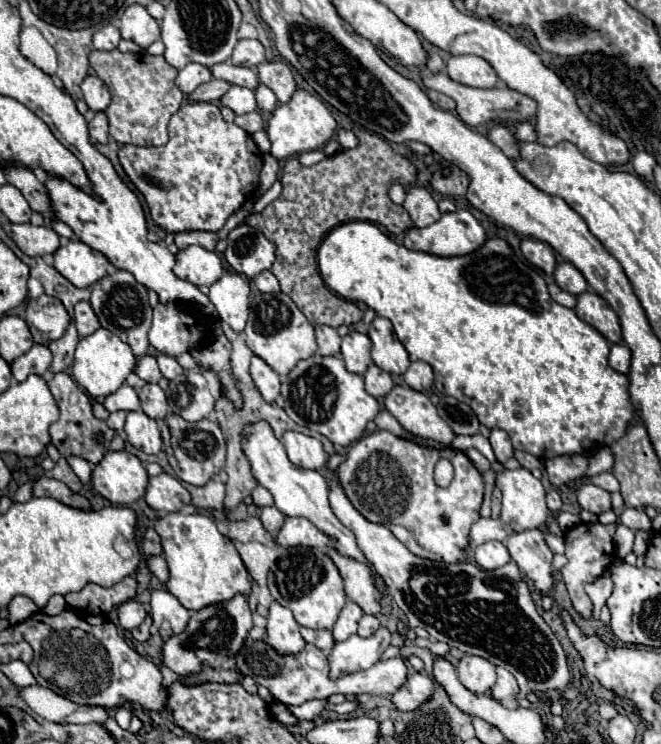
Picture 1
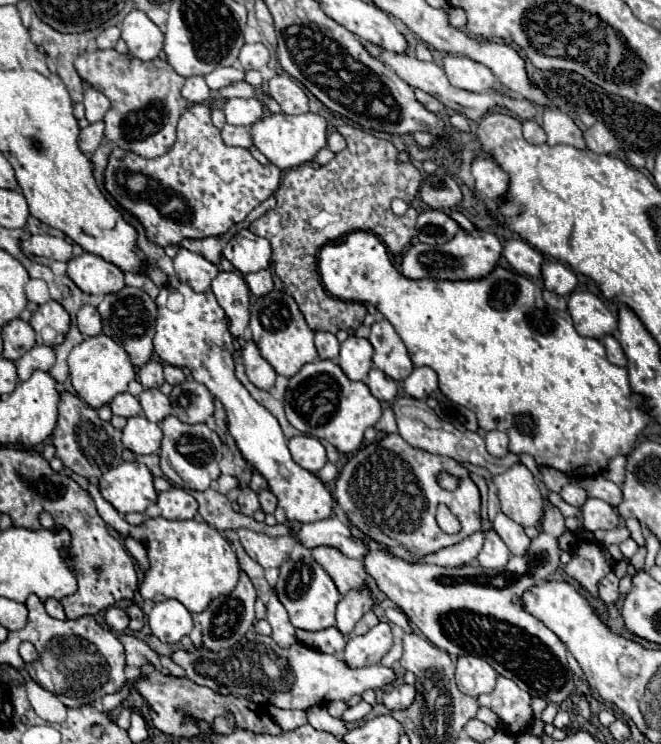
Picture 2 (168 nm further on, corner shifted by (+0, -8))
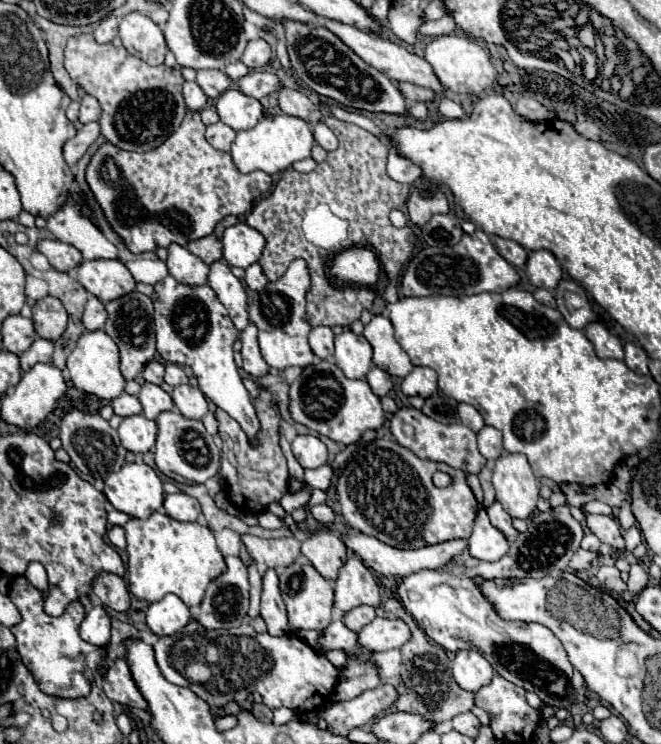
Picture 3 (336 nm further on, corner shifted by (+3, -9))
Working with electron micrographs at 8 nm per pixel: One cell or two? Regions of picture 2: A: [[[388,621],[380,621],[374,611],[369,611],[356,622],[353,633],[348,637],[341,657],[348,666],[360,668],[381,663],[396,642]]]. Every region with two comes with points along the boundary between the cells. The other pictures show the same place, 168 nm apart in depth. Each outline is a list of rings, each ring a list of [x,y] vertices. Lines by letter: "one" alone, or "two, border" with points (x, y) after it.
A: two, border (379, 620), (364, 633), (352, 635)

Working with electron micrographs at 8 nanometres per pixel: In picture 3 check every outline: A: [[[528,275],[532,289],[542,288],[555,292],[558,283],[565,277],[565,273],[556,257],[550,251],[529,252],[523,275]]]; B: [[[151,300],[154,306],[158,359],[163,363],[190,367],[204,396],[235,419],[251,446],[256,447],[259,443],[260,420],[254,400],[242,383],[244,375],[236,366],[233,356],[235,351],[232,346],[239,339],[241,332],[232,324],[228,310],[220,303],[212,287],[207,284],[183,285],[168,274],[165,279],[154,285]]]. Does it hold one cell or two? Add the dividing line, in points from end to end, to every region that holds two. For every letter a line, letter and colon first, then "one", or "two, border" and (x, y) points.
A: one
B: one

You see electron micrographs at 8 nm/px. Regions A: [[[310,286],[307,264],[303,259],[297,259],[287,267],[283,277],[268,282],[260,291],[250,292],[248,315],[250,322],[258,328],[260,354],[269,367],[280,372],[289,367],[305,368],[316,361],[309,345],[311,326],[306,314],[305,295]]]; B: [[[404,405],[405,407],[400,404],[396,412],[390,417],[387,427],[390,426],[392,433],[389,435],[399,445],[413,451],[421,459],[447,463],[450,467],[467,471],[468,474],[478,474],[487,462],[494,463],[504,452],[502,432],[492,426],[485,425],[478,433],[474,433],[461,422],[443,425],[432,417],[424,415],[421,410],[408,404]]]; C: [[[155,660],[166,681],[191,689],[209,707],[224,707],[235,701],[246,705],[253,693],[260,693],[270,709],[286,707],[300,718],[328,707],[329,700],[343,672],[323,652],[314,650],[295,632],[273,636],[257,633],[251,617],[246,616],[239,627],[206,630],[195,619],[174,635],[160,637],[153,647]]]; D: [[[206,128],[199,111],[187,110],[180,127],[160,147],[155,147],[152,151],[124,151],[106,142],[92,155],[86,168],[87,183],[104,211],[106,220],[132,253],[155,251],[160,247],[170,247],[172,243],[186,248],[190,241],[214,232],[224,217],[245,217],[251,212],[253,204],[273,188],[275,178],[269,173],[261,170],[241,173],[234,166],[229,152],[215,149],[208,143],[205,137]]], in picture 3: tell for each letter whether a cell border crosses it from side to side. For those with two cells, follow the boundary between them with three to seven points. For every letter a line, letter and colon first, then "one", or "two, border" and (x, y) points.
A: one
B: two, border (477, 433), (476, 447), (487, 461)
C: one
D: one

